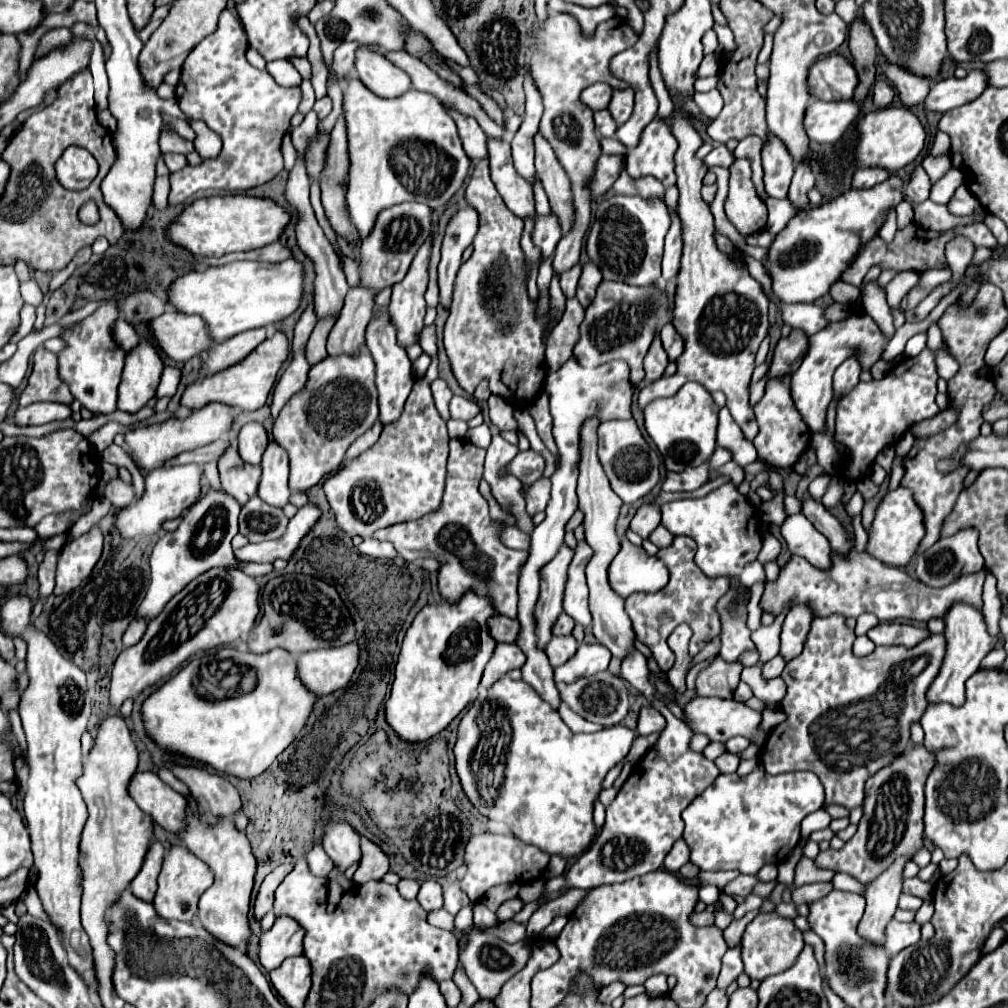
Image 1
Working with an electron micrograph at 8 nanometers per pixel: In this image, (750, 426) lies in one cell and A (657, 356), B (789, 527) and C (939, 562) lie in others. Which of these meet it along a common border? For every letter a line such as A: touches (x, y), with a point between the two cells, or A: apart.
A: touches (654, 380)
B: apart
C: apart

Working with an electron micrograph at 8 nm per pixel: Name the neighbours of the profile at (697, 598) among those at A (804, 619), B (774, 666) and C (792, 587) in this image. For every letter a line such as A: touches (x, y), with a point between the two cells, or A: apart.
A: apart
B: apart
C: apart

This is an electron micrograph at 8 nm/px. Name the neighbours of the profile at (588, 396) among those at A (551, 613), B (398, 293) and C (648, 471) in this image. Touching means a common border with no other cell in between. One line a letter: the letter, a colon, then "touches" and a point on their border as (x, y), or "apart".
A: touches (539, 597)
B: apart
C: touches (616, 419)

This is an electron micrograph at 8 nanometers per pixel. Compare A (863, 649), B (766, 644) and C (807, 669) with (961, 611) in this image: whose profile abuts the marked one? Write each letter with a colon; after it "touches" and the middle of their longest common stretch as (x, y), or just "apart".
A: apart
B: apart
C: touches (940, 668)

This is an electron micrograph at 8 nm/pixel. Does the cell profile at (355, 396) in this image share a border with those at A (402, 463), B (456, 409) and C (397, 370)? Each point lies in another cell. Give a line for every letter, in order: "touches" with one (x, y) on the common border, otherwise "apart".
A: touches (331, 473)
B: apart
C: touches (374, 379)

